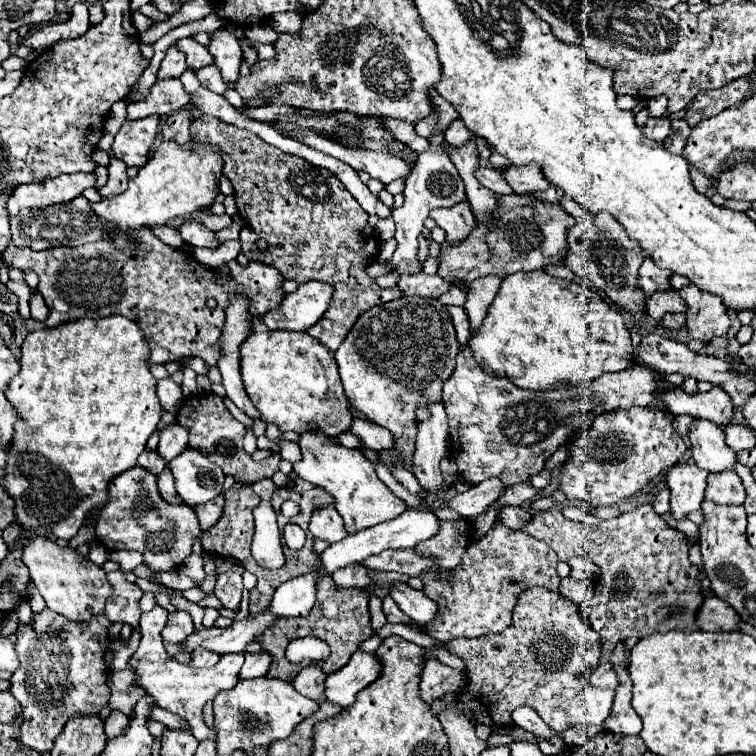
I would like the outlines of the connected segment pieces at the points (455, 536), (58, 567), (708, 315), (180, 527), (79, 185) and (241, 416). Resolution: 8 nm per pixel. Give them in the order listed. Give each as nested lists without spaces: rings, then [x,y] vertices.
[[[460,518],[456,522],[440,520],[440,532],[432,540],[420,542],[414,550],[434,560],[440,568],[454,568],[460,562],[462,552],[472,540],[472,522]]]
[[[40,536],[24,546],[22,560],[30,570],[30,580],[34,582],[36,590],[42,594],[50,610],[74,622],[84,622],[90,620],[92,616],[104,614],[108,596],[112,596],[112,586],[106,580],[106,572],[102,566],[90,562],[76,550],[70,550],[68,546],[60,548],[52,540]]]
[[[688,284],[678,290],[680,298],[688,304],[686,326],[692,338],[712,340],[716,336],[724,336],[730,328],[730,318],[720,296],[708,296],[708,292],[700,292],[694,284]]]
[[[140,466],[130,468],[110,482],[108,492],[110,502],[102,508],[96,520],[96,540],[108,550],[136,550],[144,556],[144,564],[154,572],[176,570],[184,558],[192,554],[192,544],[202,532],[196,512],[186,504],[164,502],[156,488],[156,474]]]
[[[64,174],[58,178],[48,178],[44,182],[32,182],[18,186],[8,198],[6,210],[16,216],[22,208],[46,208],[52,204],[68,202],[82,194],[82,190],[94,186],[94,174]]]
[[[225,396],[224,398],[224,404],[230,411],[230,413],[236,418],[238,421],[242,422],[247,428],[250,428],[253,424],[253,420],[244,414],[239,408],[234,405],[234,403],[227,397]]]

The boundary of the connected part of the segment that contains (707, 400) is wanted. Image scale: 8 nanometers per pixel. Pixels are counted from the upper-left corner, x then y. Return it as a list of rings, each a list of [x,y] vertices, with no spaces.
[[[682,388],[656,392],[656,402],[660,402],[672,414],[690,414],[716,424],[726,424],[734,414],[734,404],[722,388],[712,388],[704,394],[688,394]]]

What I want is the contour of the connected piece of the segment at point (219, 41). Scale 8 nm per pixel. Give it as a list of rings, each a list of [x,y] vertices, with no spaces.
[[[218,28],[210,34],[210,54],[214,56],[214,64],[222,72],[222,80],[226,86],[234,86],[234,82],[240,78],[238,68],[242,62],[242,48],[234,34],[230,34],[226,28]]]

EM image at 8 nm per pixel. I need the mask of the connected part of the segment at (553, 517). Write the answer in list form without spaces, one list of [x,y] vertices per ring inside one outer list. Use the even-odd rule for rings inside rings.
[[[638,506],[636,510],[622,512],[618,518],[604,520],[598,526],[588,526],[580,522],[572,522],[562,516],[560,510],[544,510],[534,514],[534,518],[522,528],[526,534],[534,536],[536,540],[546,542],[560,560],[570,560],[572,556],[588,556],[594,560],[602,576],[596,580],[596,594],[592,600],[580,604],[582,618],[592,624],[594,630],[598,630],[602,640],[602,658],[600,666],[594,670],[590,684],[594,688],[616,688],[618,680],[610,664],[610,654],[614,650],[614,644],[628,638],[644,638],[654,632],[670,632],[670,630],[682,630],[692,632],[696,628],[696,612],[700,608],[702,596],[700,596],[700,584],[696,582],[698,568],[688,560],[688,538],[680,530],[672,530],[662,516],[654,512],[652,506]]]

